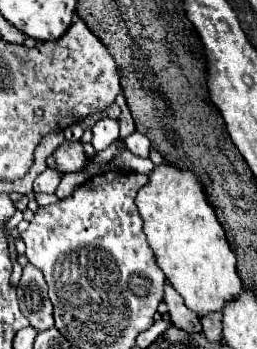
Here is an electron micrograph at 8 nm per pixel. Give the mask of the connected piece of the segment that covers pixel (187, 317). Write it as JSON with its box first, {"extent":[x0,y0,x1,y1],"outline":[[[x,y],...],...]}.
{"extent":[164,281,202,331],"outline":[[[166,281],[164,285],[164,303],[168,305],[168,315],[170,321],[184,329],[184,331],[202,331],[200,327],[200,319],[198,315],[194,315],[194,311],[190,311],[184,303],[184,299],[178,295],[178,291],[174,291],[174,287]]]}

